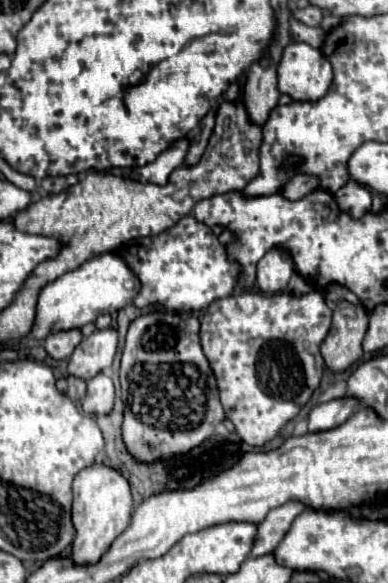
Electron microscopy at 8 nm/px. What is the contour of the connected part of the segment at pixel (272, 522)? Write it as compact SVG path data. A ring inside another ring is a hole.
M290 501L282 507L276 507L266 515L266 519L258 525L258 533L252 545L250 555L270 555L278 547L278 543L284 539L286 531L290 529L294 517L304 511L304 505L298 501Z

